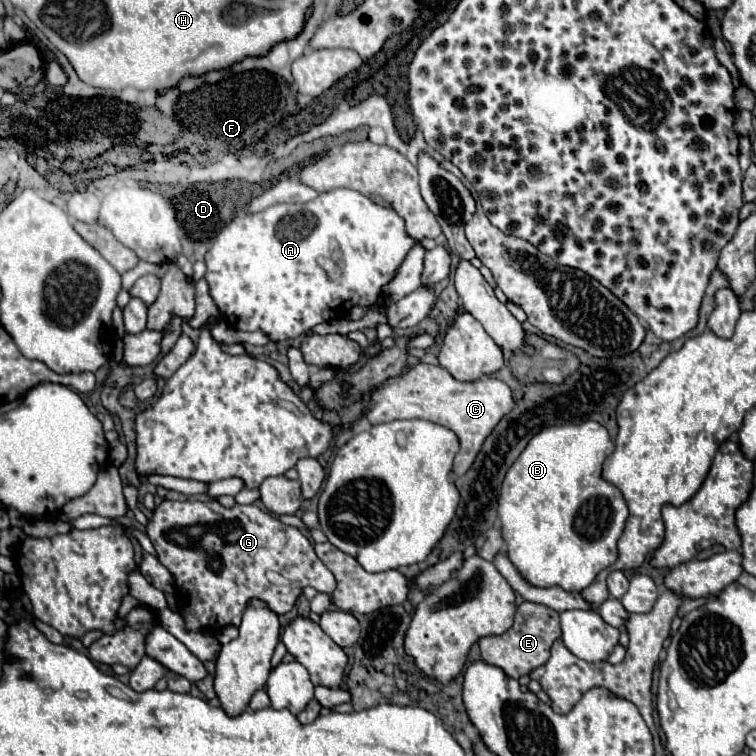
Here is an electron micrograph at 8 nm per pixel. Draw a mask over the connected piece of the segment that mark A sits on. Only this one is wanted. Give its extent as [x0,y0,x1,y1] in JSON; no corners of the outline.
[204,189,416,343]

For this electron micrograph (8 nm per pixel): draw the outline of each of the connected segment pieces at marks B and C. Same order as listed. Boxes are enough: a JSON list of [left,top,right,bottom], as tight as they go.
[[498,421,628,591],[364,363,514,475]]

